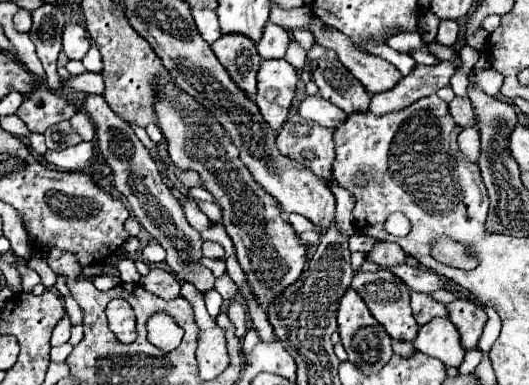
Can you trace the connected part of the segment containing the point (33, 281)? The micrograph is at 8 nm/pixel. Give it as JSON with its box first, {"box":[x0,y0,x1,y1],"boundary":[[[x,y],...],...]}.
{"box":[18,259,40,293],"boundary":[[[18,259],[18,263],[20,263],[20,267],[18,267],[20,275],[22,275],[22,289],[26,293],[30,293],[32,287],[40,283],[40,275],[36,271],[32,271],[32,269],[26,269],[26,259]]]}

